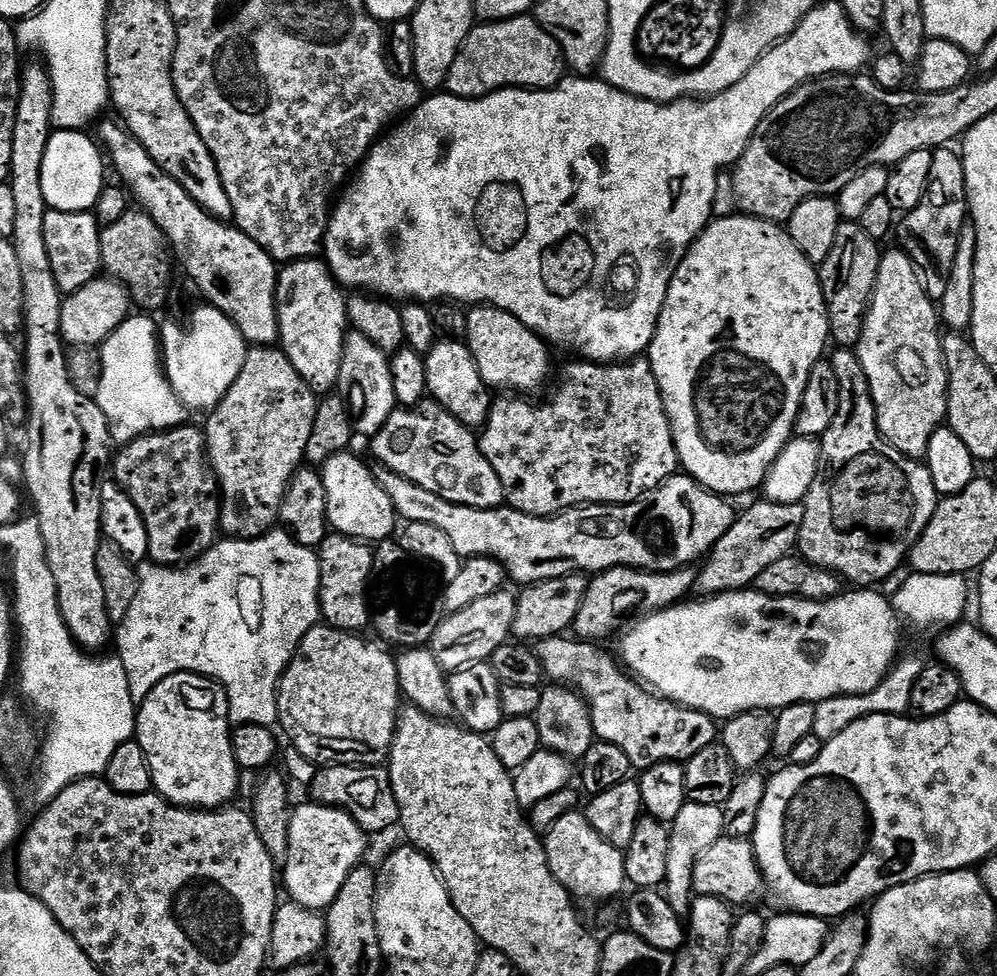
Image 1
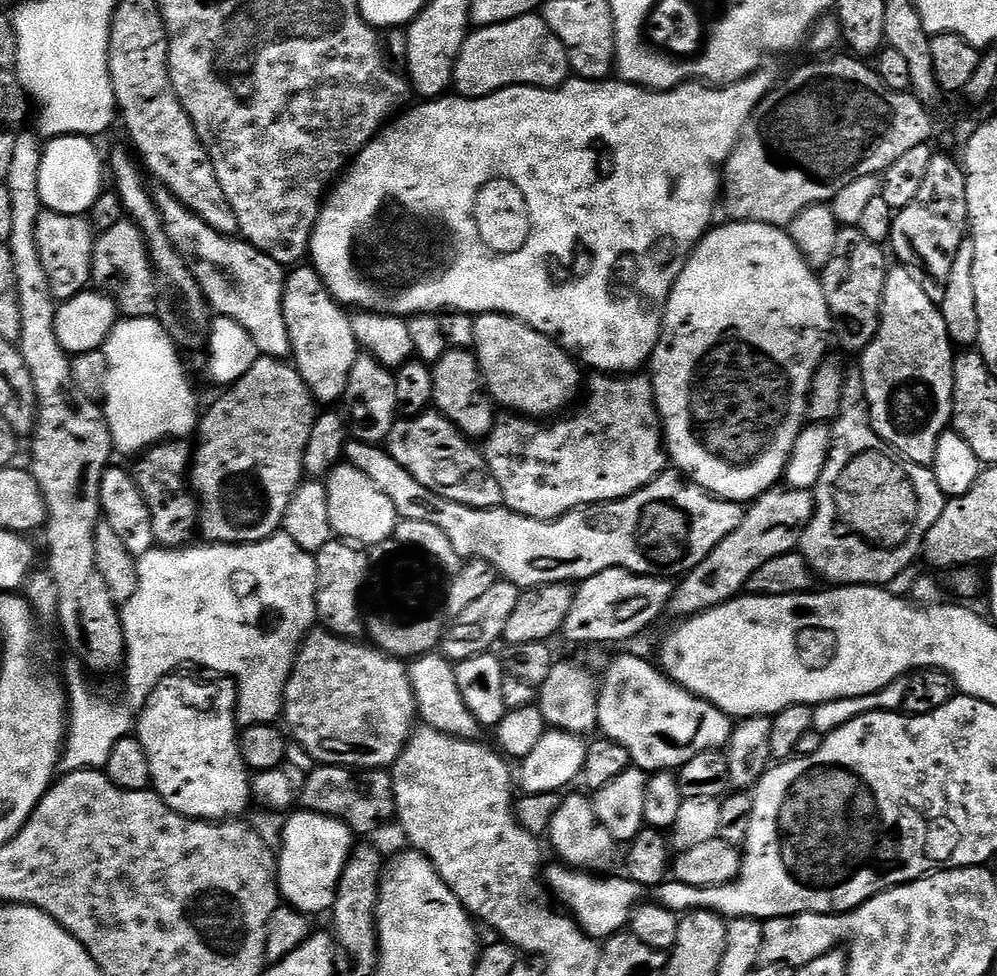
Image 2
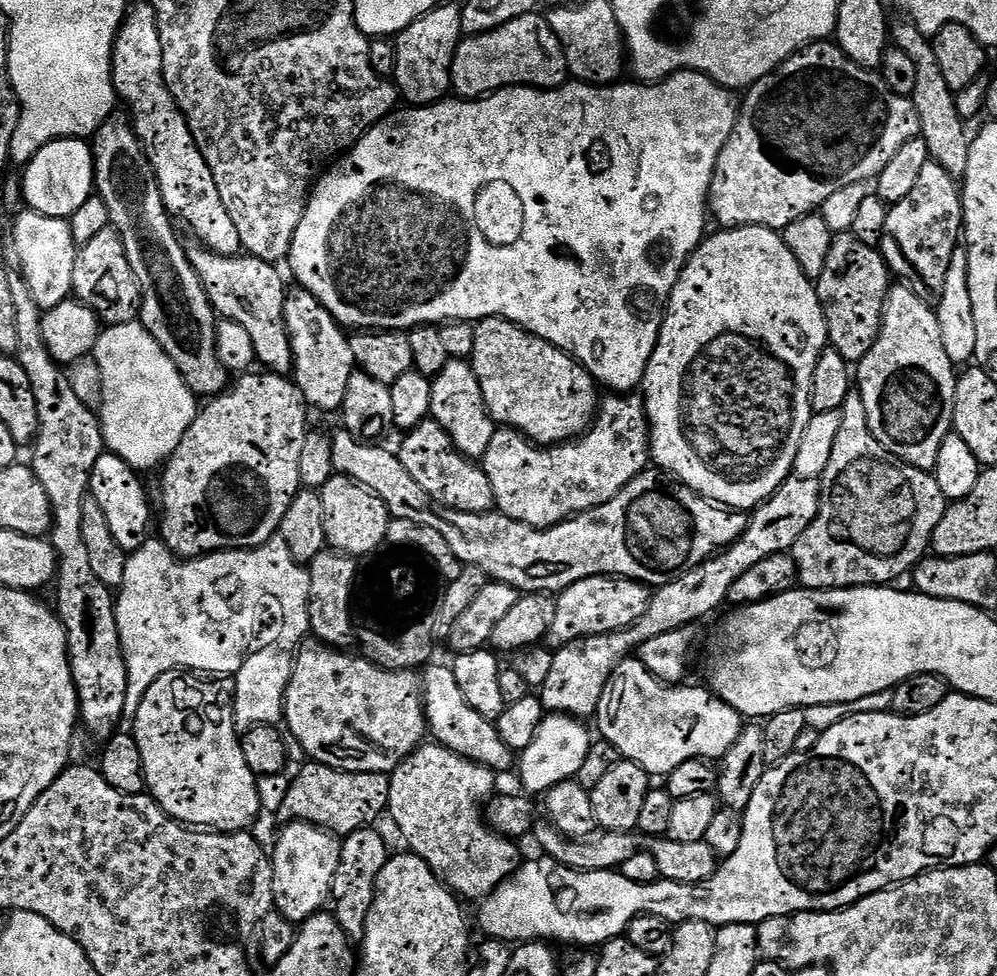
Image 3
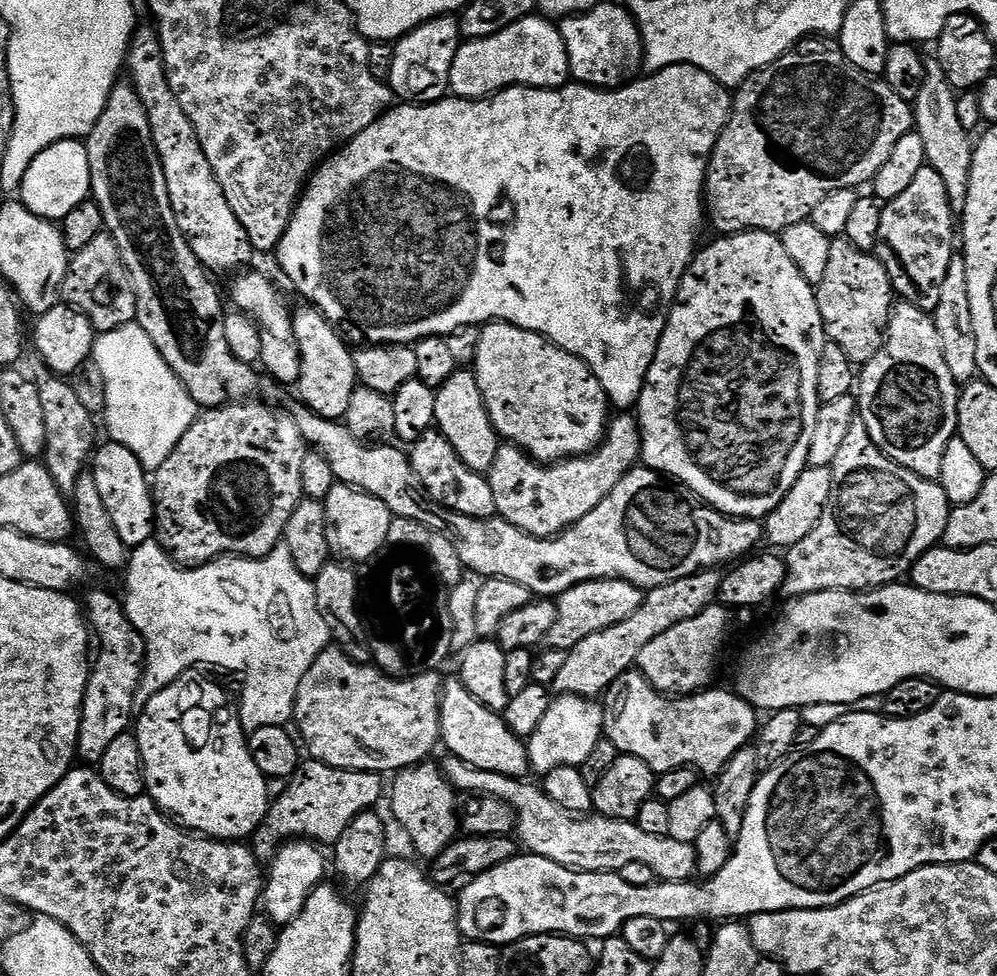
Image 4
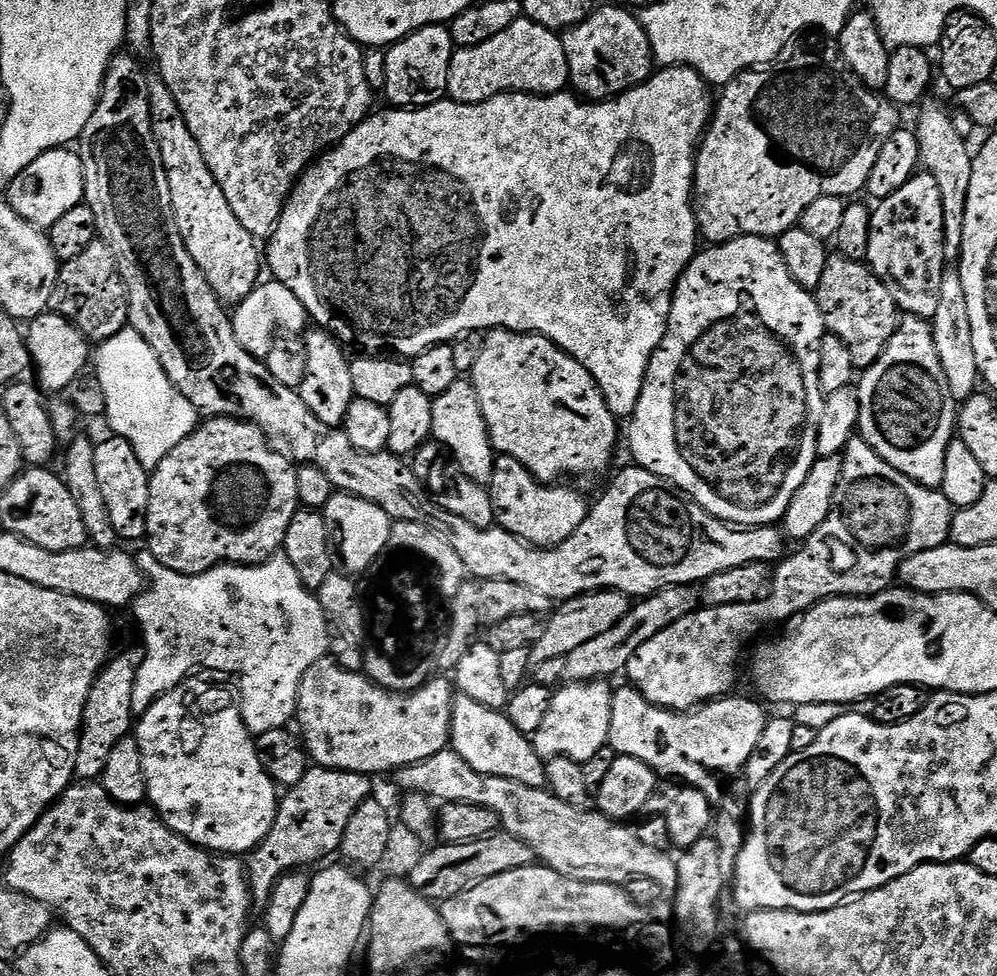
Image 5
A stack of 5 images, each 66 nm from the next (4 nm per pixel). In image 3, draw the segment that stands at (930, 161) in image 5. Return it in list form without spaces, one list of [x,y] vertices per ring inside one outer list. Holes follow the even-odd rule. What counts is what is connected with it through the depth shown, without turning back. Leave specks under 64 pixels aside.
[[[903,22],[904,24],[893,23],[890,28],[891,43],[904,53],[914,62],[914,67],[918,79],[914,85],[914,94],[910,97],[912,105],[918,110],[918,118],[920,119],[920,136],[926,142],[928,147],[928,155],[931,163],[942,166],[942,170],[946,170],[946,174],[963,178],[966,174],[966,166],[970,162],[970,132],[967,132],[966,122],[958,114],[958,107],[955,105],[955,95],[950,90],[950,86],[946,86],[946,78],[942,74],[942,66],[938,66],[938,54],[934,54],[934,46],[931,39],[922,34],[922,30],[918,30],[916,24],[911,22]]]

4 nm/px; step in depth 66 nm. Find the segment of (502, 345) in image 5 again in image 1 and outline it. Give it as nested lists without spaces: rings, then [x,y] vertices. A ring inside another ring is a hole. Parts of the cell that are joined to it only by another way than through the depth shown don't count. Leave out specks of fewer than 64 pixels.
[[[476,306],[467,313],[466,343],[472,351],[478,374],[482,374],[489,389],[505,388],[508,394],[532,394],[544,384],[552,372],[549,345],[531,332],[514,314],[491,306]],[[549,352],[549,353],[548,353]]]

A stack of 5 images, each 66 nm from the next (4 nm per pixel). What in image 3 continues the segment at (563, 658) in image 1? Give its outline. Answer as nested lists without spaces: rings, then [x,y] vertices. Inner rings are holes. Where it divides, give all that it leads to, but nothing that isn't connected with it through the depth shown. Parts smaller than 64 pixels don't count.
[[[629,658],[616,667],[612,675],[612,683],[606,686],[602,694],[602,702],[598,702],[598,710],[594,717],[594,723],[600,727],[599,735],[614,745],[621,757],[648,772],[649,777],[667,777],[682,762],[691,760],[707,760],[719,762],[734,742],[738,742],[740,731],[745,728],[745,721],[739,712],[734,710],[722,698],[718,698],[707,687],[684,688],[685,686],[673,686],[664,684],[650,670],[646,670],[639,658]]]

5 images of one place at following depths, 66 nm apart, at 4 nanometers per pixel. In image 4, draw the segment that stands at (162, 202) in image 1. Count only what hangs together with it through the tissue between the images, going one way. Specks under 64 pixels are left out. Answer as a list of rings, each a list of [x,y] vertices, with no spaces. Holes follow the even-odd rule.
[[[248,272],[245,276],[237,275],[232,284],[232,304],[237,313],[259,318],[260,359],[259,363],[280,384],[299,385],[302,374],[302,358],[300,343],[292,333],[292,316],[284,305],[284,296],[260,272]],[[288,312],[288,313],[287,313]],[[264,316],[264,317],[260,317]]]

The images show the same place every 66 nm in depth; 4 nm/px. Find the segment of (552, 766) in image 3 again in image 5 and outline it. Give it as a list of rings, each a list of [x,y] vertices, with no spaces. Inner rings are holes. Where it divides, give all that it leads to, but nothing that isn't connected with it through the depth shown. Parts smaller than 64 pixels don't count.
[[[589,680],[586,684],[565,683],[553,695],[546,719],[531,737],[536,753],[545,758],[565,756],[581,766],[594,758],[594,754],[608,744],[610,734],[613,689],[608,686],[603,680]]]

